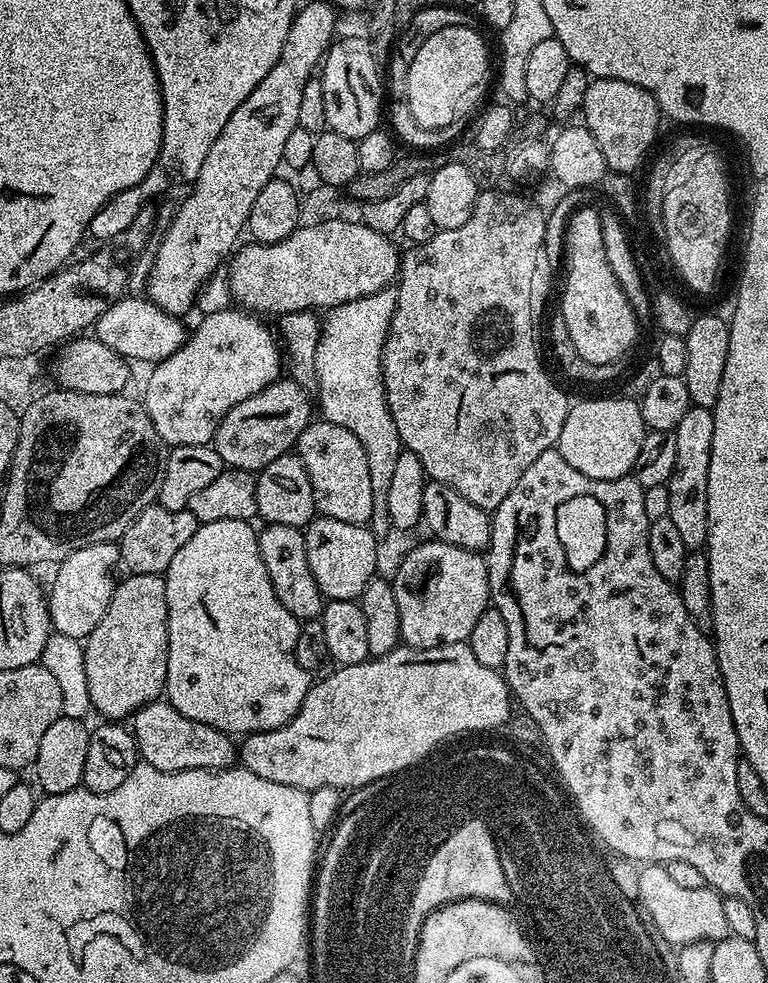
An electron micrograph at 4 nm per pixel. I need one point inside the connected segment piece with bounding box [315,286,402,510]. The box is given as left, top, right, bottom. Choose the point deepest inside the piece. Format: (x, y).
(352, 338)

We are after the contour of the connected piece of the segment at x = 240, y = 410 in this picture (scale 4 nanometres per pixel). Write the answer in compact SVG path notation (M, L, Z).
M291 378L275 381L254 398L246 398L246 402L238 402L238 406L222 418L218 430L210 441L216 449L218 458L222 458L225 466L241 469L243 472L258 474L270 462L281 455L289 453L296 445L302 430L311 423L314 400L308 397L309 389Z

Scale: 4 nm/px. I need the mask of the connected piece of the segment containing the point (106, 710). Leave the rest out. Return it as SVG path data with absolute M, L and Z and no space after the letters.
M131 574L112 589L110 606L102 614L102 622L83 641L86 658L86 687L90 690L92 711L108 722L124 722L136 715L137 710L154 703L165 695L166 662L168 661L168 607L166 582L163 575Z

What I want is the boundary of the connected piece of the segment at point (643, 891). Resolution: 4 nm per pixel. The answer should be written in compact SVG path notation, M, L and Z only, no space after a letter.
M664 866L641 867L639 879L639 907L646 913L651 927L653 929L656 927L660 931L661 941L664 939L668 944L683 946L699 940L715 942L729 935L726 913L722 911L724 897L716 889L705 886L698 890L689 890L689 888L677 886L670 878L667 867Z

